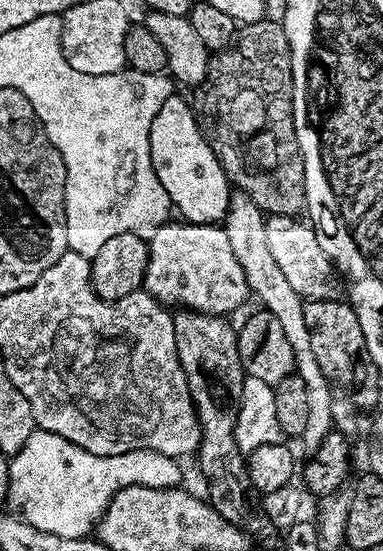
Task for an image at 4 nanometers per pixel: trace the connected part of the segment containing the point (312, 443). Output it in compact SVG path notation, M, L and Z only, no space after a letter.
M238 189L232 190L223 226L230 242L231 251L235 254L235 259L239 261L244 277L248 281L250 292L253 292L255 297L256 295L259 297L261 305L266 310L276 315L293 348L293 353L295 353L296 374L303 378L303 383L307 386L307 424L299 439L300 442L303 442L306 454L312 455L317 453L319 445L334 428L332 403L335 393L332 393L332 384L320 369L314 349L311 348L310 330L307 329L306 323L305 301L292 288L287 277L276 264L271 249L268 248L265 220L264 212L251 201L251 197L247 196L247 193Z

